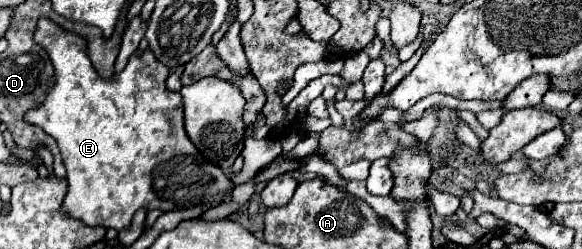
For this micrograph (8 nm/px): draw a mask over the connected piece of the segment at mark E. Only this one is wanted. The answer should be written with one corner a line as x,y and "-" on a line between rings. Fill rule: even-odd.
40,17
40,21
38,21
38,25
36,25
36,31
34,31
34,41
40,45
40,47
44,47
44,51
48,53
48,57
50,57
50,61
52,61
52,65
54,65
54,77
56,77
56,83
54,83
54,87
48,91
48,95
44,97
44,101
40,103
40,105
36,105
36,107
32,107
26,115
24,115
24,119
26,119
26,123
30,123
30,125
38,125
44,133
48,133
56,143
58,143
58,147
60,147
60,155
62,155
62,163
64,163
64,167
66,167
66,171
68,171
68,175
66,175
66,181
68,181
68,195
66,195
66,199
64,199
64,211
68,211
68,215
70,217
74,217
74,219
80,219
82,223
86,223
86,225
102,225
102,227
114,227
116,231
120,231
120,229
126,229
126,227
130,227
130,221
132,221
132,215
140,209
140,207
146,207
148,211
152,211
152,209
162,209
162,211
168,211
168,209
184,209
184,207
190,207
190,205
200,205
200,203
204,203
204,201
208,201
208,199
212,199
216,193
220,193
220,191
228,191
230,187
232,187
232,181
230,181
230,177
218,167
218,165
214,165
214,163
210,163
210,161
206,161
202,155
200,155
200,151
194,147
194,143
188,139
188,135
186,135
186,131
184,131
184,117
182,117
182,97
180,97
180,93
174,93
174,91
168,91
166,89
166,79
168,79
168,67
166,65
162,65
154,55
152,55
152,51
150,49
146,49
146,51
136,51
130,59
128,59
128,65
120,71
120,73
116,73
116,75
112,75
112,79
102,79
98,73
96,73
96,69
92,67
92,63
90,63
90,59
88,59
88,53
86,53
86,37
82,37
82,35
78,35
78,33
72,33
72,31
64,31
60,25
56,25
52,19
48,19
48,17

